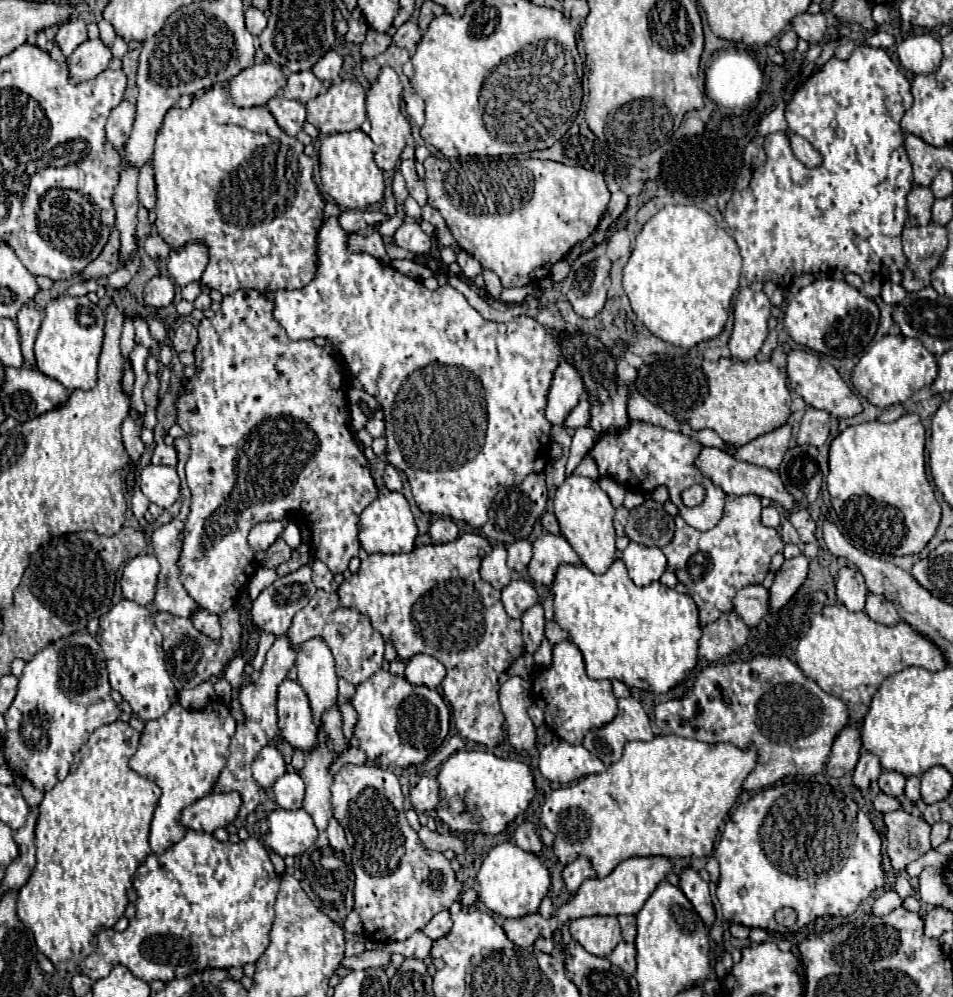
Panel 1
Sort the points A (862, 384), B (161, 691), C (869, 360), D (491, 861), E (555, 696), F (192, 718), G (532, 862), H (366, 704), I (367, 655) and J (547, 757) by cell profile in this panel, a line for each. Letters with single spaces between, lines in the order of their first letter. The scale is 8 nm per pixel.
A C
B
D G
E
F
H
I
J

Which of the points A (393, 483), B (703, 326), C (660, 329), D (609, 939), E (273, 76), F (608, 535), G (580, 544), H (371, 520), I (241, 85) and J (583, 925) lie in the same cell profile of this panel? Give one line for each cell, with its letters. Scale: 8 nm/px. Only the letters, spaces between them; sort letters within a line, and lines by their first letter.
A
B C
D J
E I
F G
H

